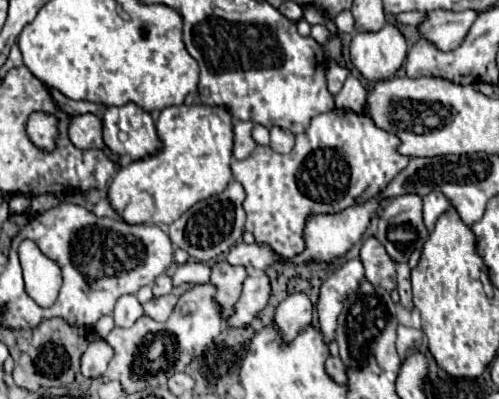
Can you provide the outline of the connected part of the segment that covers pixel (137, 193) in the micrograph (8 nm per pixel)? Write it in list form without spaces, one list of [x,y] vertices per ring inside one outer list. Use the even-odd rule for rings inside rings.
[[[168,106],[156,120],[160,150],[122,166],[106,188],[110,206],[126,224],[172,224],[196,202],[220,194],[232,180],[232,118],[226,108]]]

